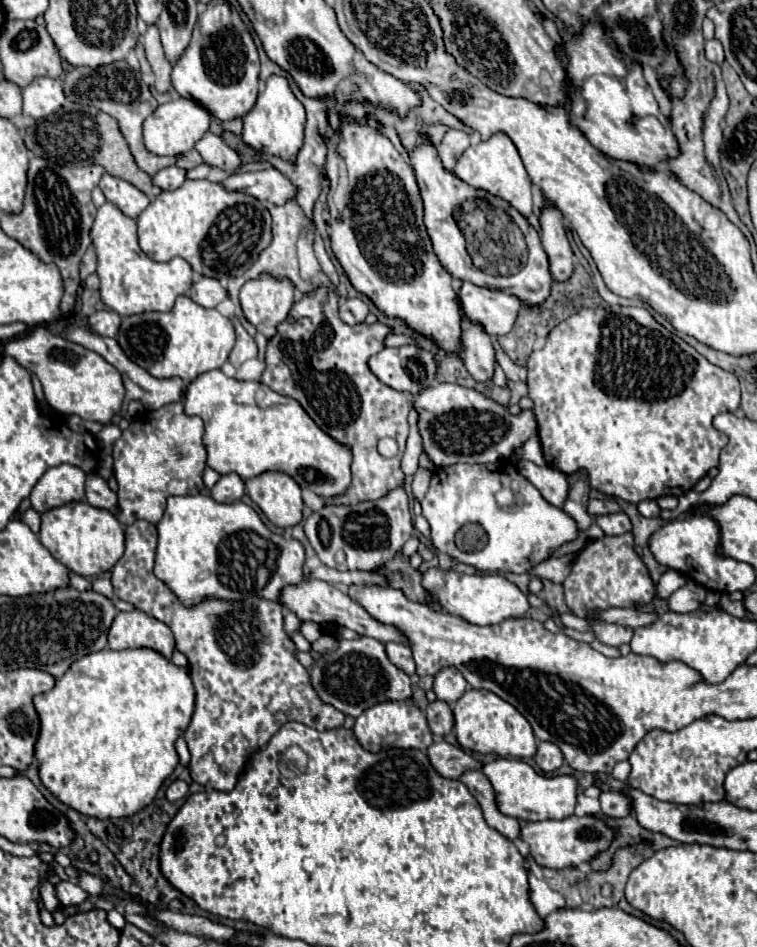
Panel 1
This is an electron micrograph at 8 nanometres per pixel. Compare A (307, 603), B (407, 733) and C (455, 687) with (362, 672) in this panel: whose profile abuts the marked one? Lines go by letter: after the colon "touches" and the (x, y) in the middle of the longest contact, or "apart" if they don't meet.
A: touches (373, 639)
B: touches (383, 701)
C: apart

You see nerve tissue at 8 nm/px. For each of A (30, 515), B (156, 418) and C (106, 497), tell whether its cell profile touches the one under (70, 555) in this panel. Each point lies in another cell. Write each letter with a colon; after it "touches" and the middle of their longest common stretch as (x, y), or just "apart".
A: touches (40, 524)
B: touches (118, 519)
C: touches (98, 507)

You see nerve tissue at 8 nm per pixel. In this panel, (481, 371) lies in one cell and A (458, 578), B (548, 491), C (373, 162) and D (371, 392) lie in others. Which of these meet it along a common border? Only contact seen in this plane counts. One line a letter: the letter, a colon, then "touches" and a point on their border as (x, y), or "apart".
A: apart
B: apart
C: touches (460, 333)
D: apart

